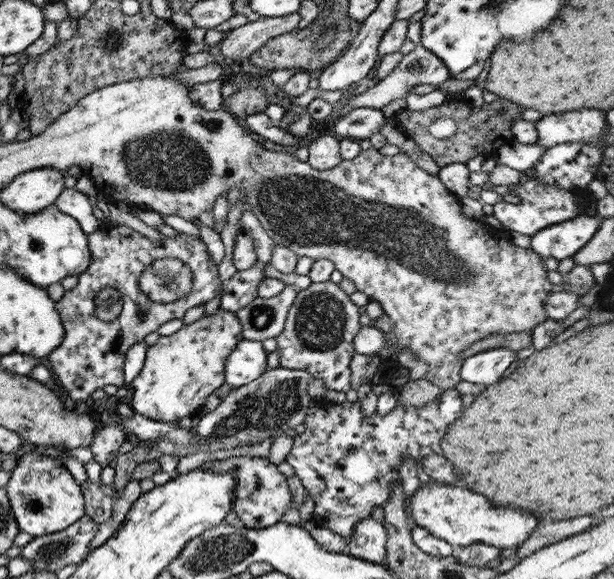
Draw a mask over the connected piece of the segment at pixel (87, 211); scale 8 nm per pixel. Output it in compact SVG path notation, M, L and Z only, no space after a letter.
M65 188L56 199L55 205L60 209L60 212L73 216L87 235L104 225L102 220L94 216L88 195L79 190Z

